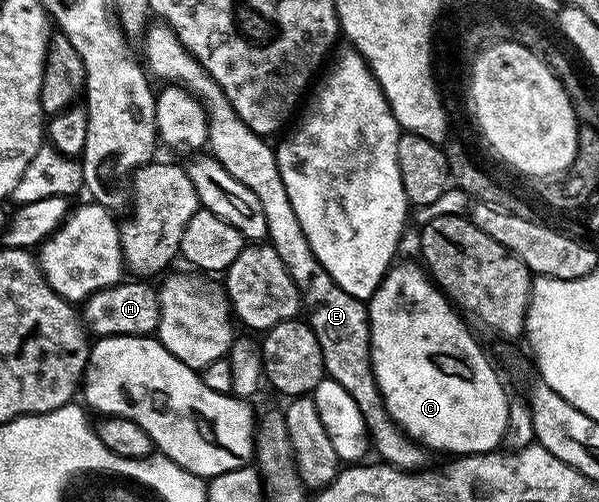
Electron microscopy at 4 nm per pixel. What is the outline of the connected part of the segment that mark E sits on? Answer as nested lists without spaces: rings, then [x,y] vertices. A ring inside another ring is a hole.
[[[163,24],[149,25],[142,35],[142,41],[144,41],[144,58],[142,54],[142,62],[146,67],[147,73],[153,79],[161,78],[161,83],[182,86],[184,89],[195,93],[196,97],[200,99],[200,103],[204,106],[204,113],[208,115],[208,141],[206,146],[210,154],[216,158],[219,164],[222,164],[223,168],[226,168],[226,171],[230,172],[230,176],[234,176],[235,180],[244,184],[246,188],[250,188],[250,191],[254,192],[255,196],[258,196],[258,201],[262,204],[262,209],[266,216],[266,224],[268,225],[267,241],[274,248],[274,252],[278,252],[278,256],[282,256],[282,264],[286,264],[286,272],[290,272],[290,280],[294,280],[294,284],[298,288],[303,313],[305,315],[308,313],[306,315],[307,324],[314,332],[314,337],[318,340],[318,348],[322,348],[324,373],[327,377],[333,378],[338,384],[342,384],[342,388],[346,388],[346,392],[350,395],[350,400],[354,400],[354,404],[358,404],[358,412],[362,412],[362,420],[368,430],[368,440],[371,449],[373,451],[376,449],[376,454],[380,457],[377,459],[383,465],[393,466],[399,470],[425,469],[429,465],[429,451],[421,446],[419,442],[415,442],[413,438],[408,437],[401,430],[400,425],[392,419],[390,412],[386,412],[384,407],[384,401],[372,371],[372,353],[370,352],[370,334],[368,332],[368,307],[361,299],[350,296],[350,292],[342,289],[330,276],[330,272],[326,272],[326,268],[322,268],[322,264],[318,264],[318,260],[306,240],[306,232],[302,232],[302,224],[298,224],[298,216],[294,216],[294,204],[290,204],[290,196],[286,196],[286,184],[282,184],[282,176],[278,172],[275,149],[271,145],[267,146],[264,143],[267,141],[261,135],[254,133],[240,119],[238,112],[234,112],[230,100],[226,100],[222,88],[218,88],[216,81],[205,72],[202,64],[198,64],[195,56],[188,53],[187,48],[180,43],[178,36],[169,26]]]

